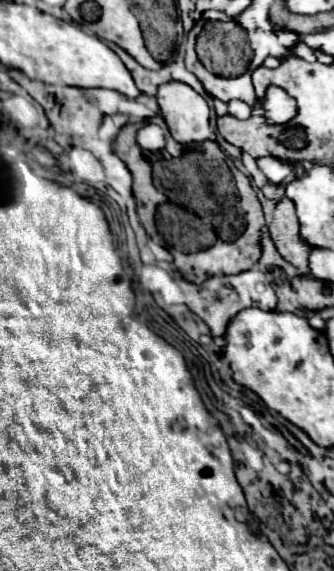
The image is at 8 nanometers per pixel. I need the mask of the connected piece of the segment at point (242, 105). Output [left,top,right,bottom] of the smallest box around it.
[228,100,252,118]

